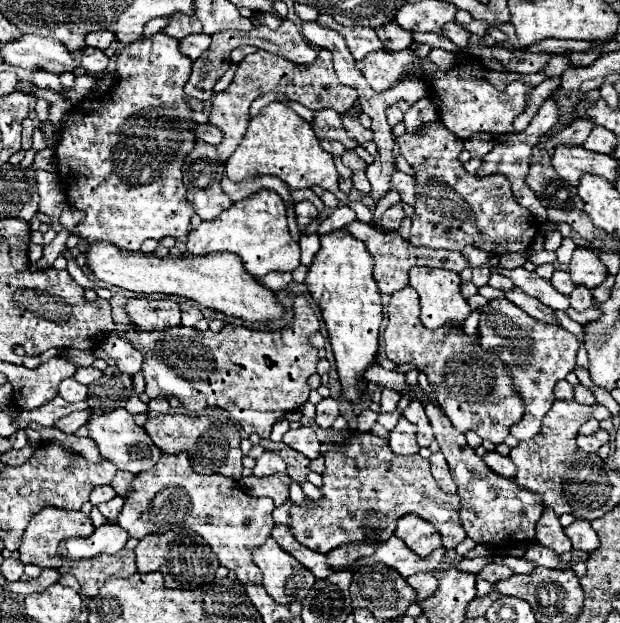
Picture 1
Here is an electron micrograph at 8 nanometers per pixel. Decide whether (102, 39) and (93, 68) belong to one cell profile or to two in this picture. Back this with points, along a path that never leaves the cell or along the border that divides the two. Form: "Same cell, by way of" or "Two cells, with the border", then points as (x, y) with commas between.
Two cells, with the border (85, 47), (91, 46), (94, 48), (99, 48), (100, 50), (104, 51)

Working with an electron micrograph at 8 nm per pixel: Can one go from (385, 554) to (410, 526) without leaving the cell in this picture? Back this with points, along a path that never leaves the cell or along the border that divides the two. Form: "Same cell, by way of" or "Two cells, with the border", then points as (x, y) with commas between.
Two cells, with the border (394, 535), (400, 538), (418, 556), (428, 557), (435, 551), (443, 550)

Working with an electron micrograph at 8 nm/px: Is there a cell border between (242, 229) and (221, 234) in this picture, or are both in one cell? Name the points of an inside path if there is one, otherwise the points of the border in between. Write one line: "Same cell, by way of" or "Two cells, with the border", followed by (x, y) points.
Same cell, by way of (231, 230)

